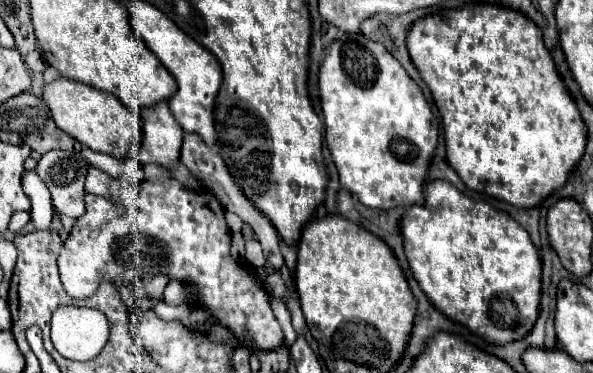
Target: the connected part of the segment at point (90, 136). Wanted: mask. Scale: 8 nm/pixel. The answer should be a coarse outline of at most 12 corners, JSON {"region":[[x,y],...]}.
{"region":[[60,76],[42,86],[56,126],[124,158],[140,122],[108,92]]}

